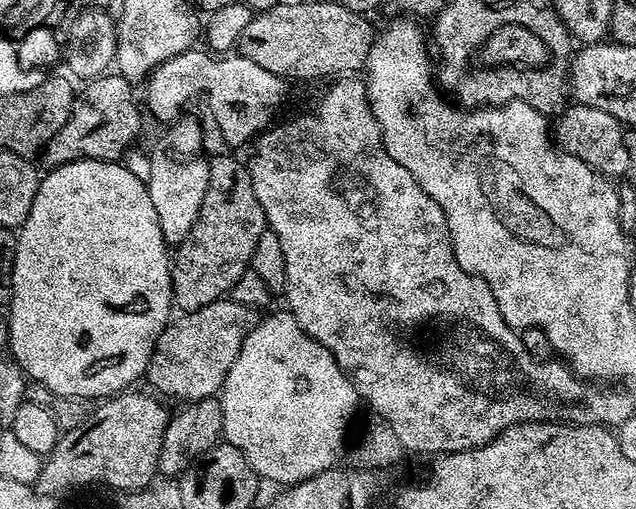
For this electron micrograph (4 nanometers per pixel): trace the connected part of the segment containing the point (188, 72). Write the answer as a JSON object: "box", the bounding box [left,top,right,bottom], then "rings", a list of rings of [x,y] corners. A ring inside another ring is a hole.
{"box":[144,48,289,146],"rings":[[[193,48],[166,60],[158,68],[154,68],[146,79],[148,91],[144,94],[145,100],[148,101],[149,112],[158,121],[164,122],[163,124],[171,124],[181,117],[183,110],[180,109],[191,98],[208,93],[208,110],[212,113],[212,118],[216,121],[221,136],[232,146],[244,146],[248,141],[249,145],[257,135],[277,121],[278,115],[276,113],[283,108],[284,101],[288,98],[289,83],[283,78],[274,76],[274,72],[266,72],[266,68],[254,64],[254,60],[246,60],[239,56],[228,57],[232,56],[210,56],[207,49]]]}

